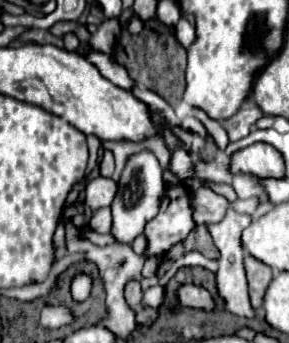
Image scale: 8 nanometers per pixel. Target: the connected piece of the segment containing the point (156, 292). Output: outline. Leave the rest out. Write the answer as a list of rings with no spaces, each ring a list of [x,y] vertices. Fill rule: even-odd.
[[[153,286],[149,290],[143,292],[143,304],[151,306],[151,308],[159,308],[163,302],[163,286]]]

